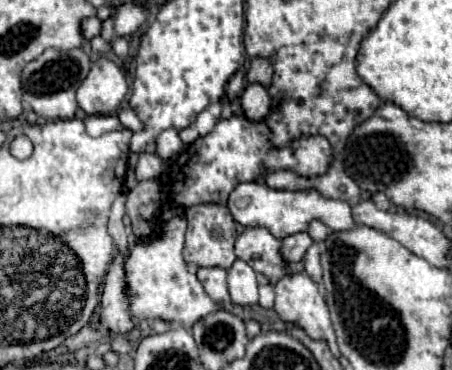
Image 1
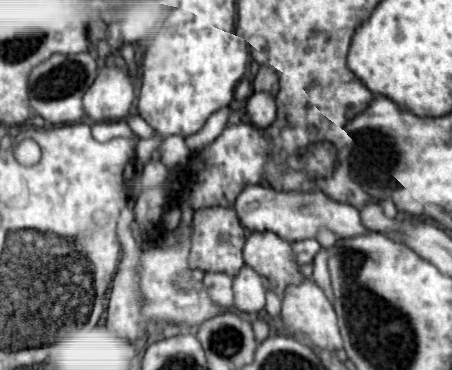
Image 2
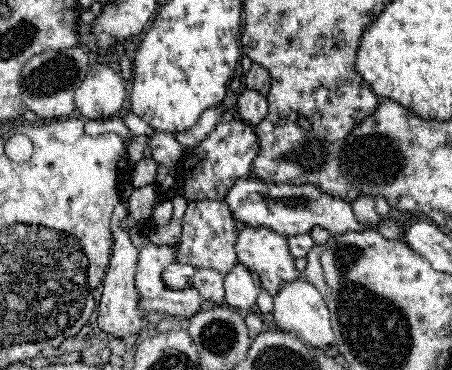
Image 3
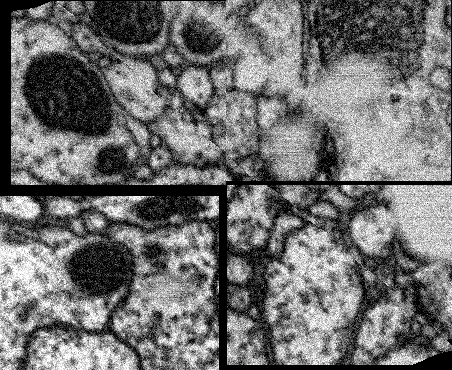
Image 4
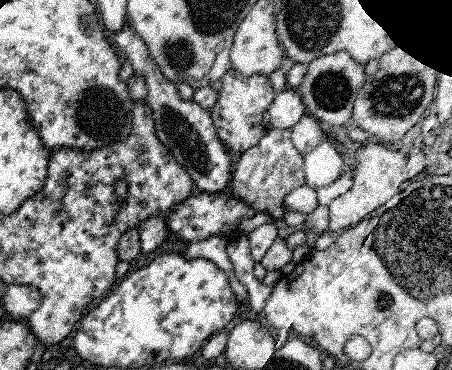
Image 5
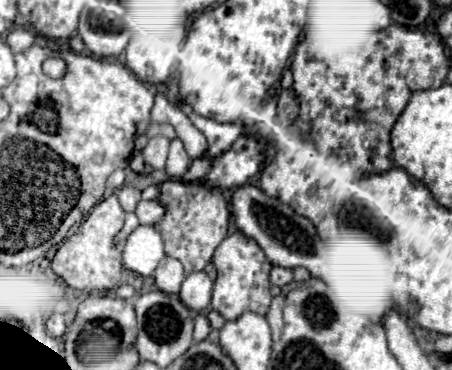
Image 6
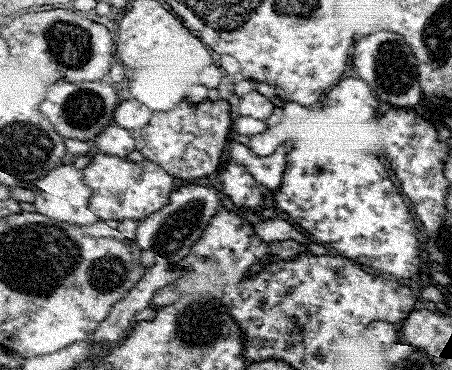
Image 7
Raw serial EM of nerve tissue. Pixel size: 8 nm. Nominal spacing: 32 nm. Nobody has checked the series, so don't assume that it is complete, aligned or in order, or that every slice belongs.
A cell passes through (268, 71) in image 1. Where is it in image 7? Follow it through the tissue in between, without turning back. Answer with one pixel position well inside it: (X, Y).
(288, 250)

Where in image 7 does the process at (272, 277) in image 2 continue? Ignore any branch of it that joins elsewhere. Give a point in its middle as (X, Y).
(121, 190)

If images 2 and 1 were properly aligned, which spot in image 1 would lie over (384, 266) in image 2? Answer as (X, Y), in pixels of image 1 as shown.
(376, 261)

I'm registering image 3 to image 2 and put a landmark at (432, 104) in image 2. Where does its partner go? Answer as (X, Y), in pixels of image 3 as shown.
(440, 109)

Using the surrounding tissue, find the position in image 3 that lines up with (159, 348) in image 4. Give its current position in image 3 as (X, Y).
(335, 67)

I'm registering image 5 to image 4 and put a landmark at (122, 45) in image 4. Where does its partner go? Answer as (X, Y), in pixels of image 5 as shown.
(282, 26)

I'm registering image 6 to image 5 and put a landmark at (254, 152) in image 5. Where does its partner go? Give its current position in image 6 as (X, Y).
(214, 239)

